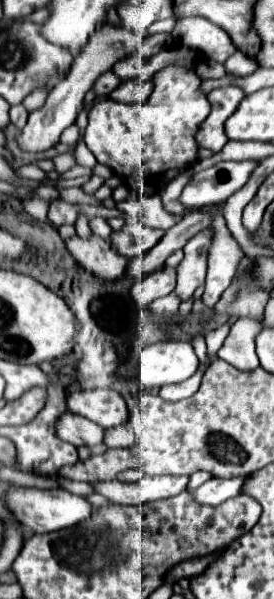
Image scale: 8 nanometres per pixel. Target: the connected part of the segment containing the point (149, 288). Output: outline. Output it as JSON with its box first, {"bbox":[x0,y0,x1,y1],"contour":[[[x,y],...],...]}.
{"bbox":[133,267,177,307],"contour":[[[161,267],[149,275],[145,275],[143,279],[139,279],[133,287],[133,299],[137,301],[139,307],[149,305],[153,299],[165,297],[169,293],[173,293],[177,285],[177,275],[173,267]]]}

